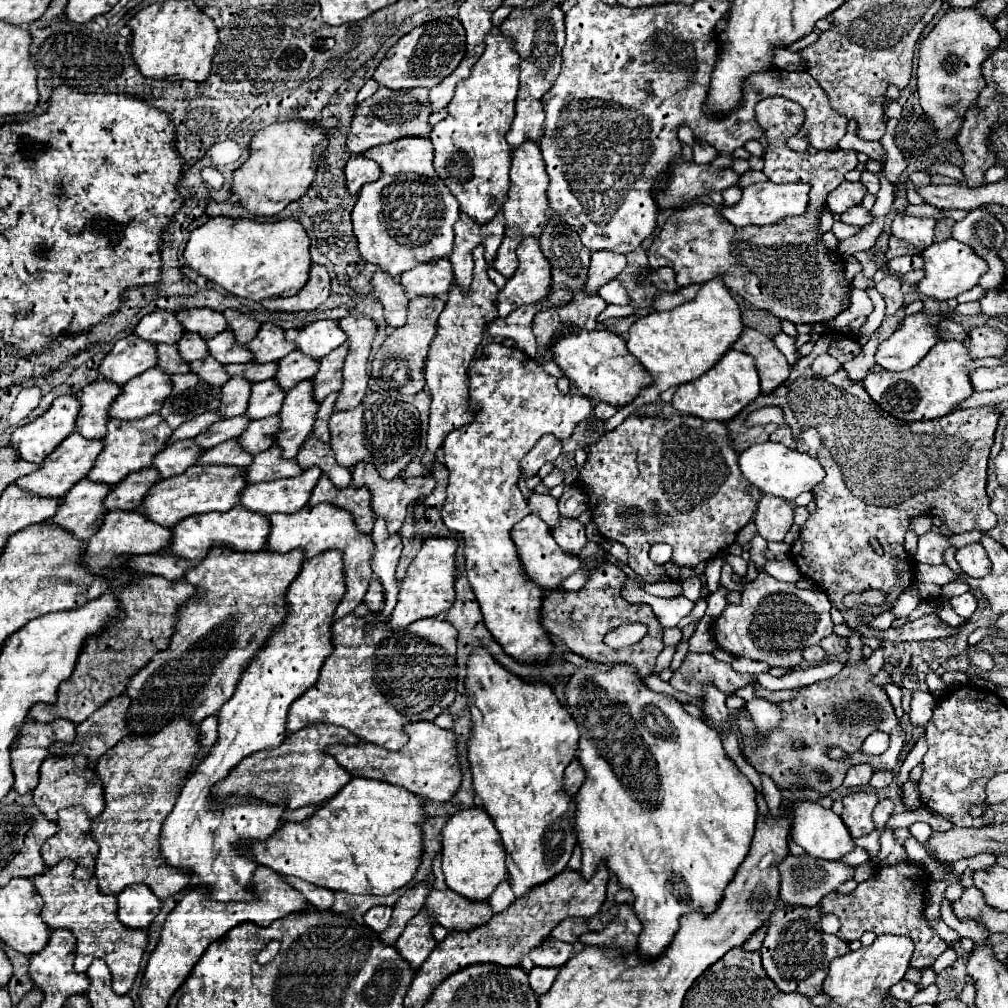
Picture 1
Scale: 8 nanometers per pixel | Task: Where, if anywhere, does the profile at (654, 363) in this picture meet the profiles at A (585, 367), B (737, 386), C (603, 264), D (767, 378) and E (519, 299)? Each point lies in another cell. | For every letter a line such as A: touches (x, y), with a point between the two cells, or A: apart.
A: touches (642, 367)
B: touches (705, 371)
C: apart
D: touches (738, 338)
E: apart

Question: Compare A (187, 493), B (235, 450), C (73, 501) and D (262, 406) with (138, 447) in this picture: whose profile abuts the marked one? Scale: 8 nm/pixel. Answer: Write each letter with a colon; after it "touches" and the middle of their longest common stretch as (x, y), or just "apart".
A: apart
B: apart
C: touches (99, 482)
D: apart

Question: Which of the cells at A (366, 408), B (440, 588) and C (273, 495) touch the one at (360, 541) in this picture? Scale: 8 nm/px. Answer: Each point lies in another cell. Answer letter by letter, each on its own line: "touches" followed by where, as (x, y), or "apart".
A: apart
B: apart
C: touches (288, 513)

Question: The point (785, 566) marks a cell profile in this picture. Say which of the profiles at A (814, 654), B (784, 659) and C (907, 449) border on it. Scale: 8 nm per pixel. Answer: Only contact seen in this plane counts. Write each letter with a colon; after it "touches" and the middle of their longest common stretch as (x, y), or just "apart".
A: apart
B: touches (775, 577)
C: touches (795, 565)

